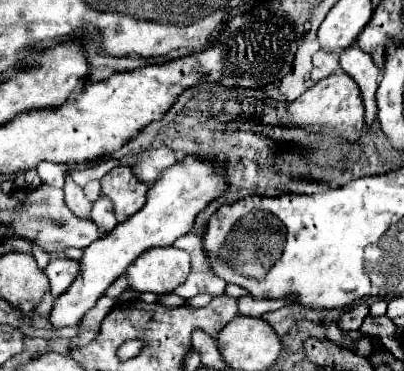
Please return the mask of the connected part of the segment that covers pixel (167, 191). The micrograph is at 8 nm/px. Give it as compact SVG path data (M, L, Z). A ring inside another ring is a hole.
M187 159L179 165L173 165L159 177L155 185L151 185L147 193L145 207L131 215L127 221L117 223L107 237L93 241L81 259L81 269L71 287L55 299L53 311L49 315L49 325L53 331L63 327L79 325L89 309L95 307L97 299L105 293L105 289L125 273L125 269L147 249L151 247L169 247L175 239L193 229L193 221L197 213L207 205L207 201L219 197L225 187L225 173L209 163L201 163L197 159Z

